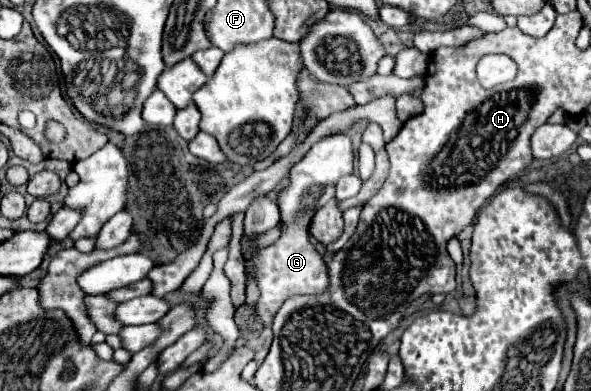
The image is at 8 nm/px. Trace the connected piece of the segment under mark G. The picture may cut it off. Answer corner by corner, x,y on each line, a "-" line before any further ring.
338,134
324,138
312,146
312,150
290,170
292,182
280,190
278,194
278,210
280,210
280,238
252,254
250,262
254,264
254,272
246,274
246,282
252,276
256,286
260,288
260,296
254,304
254,312
246,318
248,330
262,330
272,326
280,304
292,296
310,294
318,296
328,292
328,268
324,256
310,242
310,222
316,210
320,210
328,200
336,194
336,182
340,176
348,176
354,170
354,152
348,134

